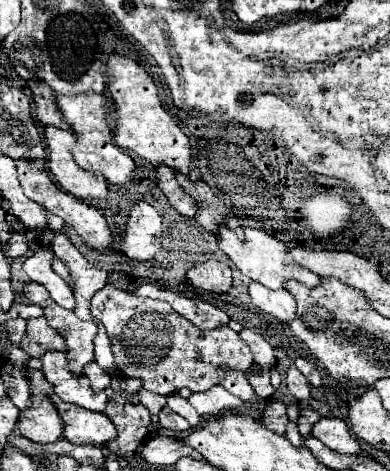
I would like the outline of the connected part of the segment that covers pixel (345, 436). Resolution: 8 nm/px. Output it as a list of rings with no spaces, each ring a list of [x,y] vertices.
[[[322,419],[314,427],[312,435],[320,439],[326,447],[338,451],[338,453],[354,453],[358,455],[362,451],[360,443],[352,437],[348,425],[342,419]]]

